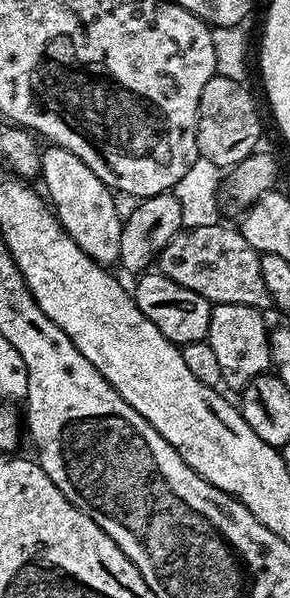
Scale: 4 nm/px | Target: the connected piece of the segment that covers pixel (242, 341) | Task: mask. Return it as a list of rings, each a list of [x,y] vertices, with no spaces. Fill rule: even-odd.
[[[223,303],[211,308],[209,320],[208,343],[211,351],[215,351],[215,359],[219,359],[219,375],[224,388],[240,391],[251,383],[260,373],[270,368],[269,356],[270,326],[265,326],[266,314],[255,307],[247,307],[243,303]]]

